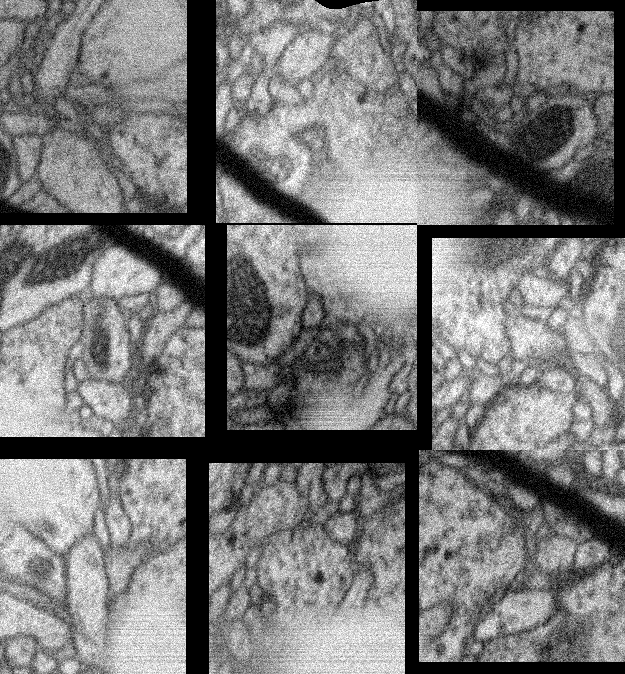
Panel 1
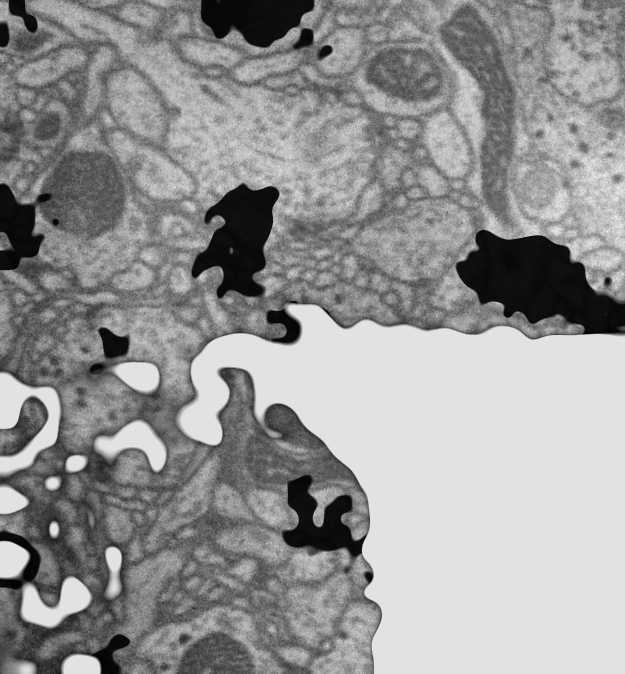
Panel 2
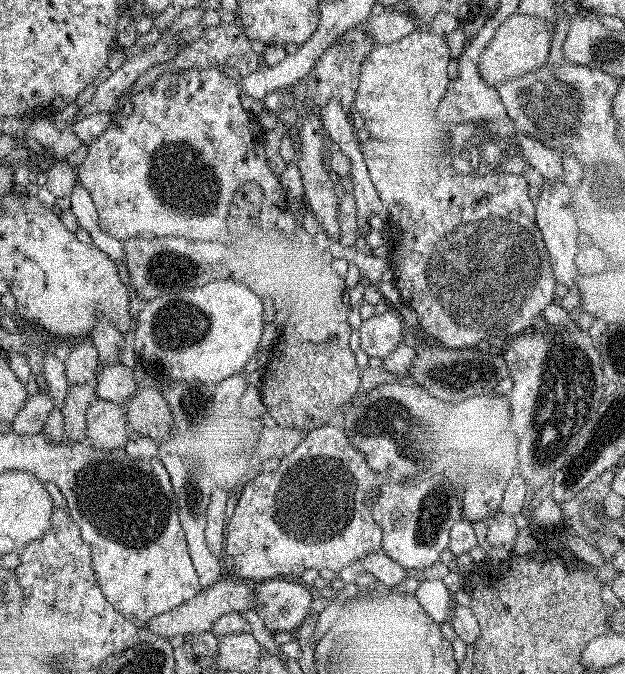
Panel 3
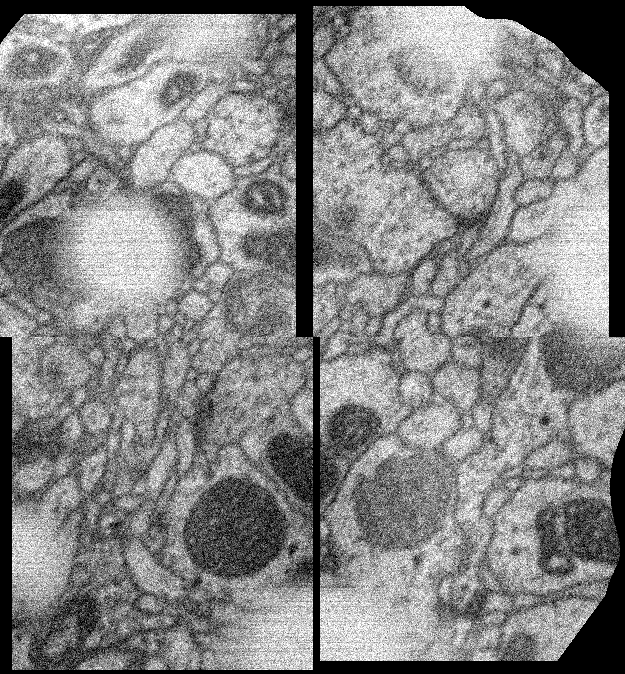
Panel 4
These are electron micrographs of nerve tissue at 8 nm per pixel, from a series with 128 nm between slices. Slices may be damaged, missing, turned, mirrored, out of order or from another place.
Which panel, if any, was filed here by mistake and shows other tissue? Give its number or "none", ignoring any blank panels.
none

